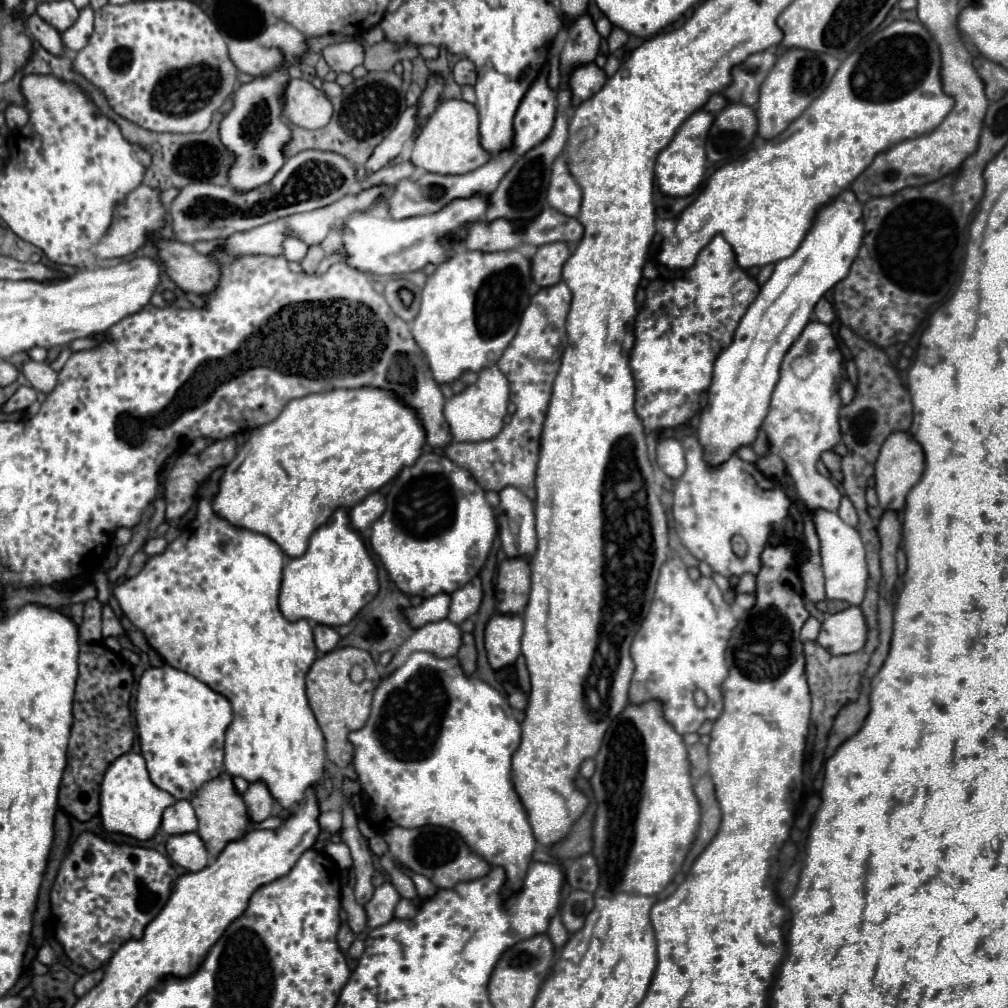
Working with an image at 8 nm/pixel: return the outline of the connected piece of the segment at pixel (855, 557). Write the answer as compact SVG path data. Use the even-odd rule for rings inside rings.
M826 510L814 512L814 524L820 536L820 556L822 556L822 570L826 578L826 596L830 600L844 600L848 604L860 606L866 594L868 566L866 566L864 544L858 530L846 524L836 512L826 512Z

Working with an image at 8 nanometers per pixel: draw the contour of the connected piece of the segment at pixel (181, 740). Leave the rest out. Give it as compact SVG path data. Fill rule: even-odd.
M170 664L148 668L138 684L136 694L136 724L140 734L140 746L142 756L148 764L150 780L170 792L176 800L190 798L196 788L200 788L204 782L216 778L224 770L224 732L232 722L232 706L226 696L214 692L204 682L196 680L184 670L178 670Z

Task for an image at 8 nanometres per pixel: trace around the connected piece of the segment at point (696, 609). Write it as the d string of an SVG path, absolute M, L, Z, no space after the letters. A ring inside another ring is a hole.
M670 552L666 564L660 568L652 608L632 642L636 670L630 684L630 702L640 704L648 698L662 700L666 720L672 722L680 734L696 732L704 720L716 720L722 714L720 686L728 676L724 650L734 626L736 618L714 580L690 580L680 556ZM696 688L706 692L710 710L696 706L692 696Z

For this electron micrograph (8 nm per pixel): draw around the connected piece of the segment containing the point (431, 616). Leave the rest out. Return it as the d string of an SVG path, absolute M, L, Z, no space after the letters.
M436 594L430 598L424 598L422 604L404 608L404 616L408 616L408 624L412 624L414 630L422 628L428 622L444 620L448 616L448 604L450 604L450 594Z

